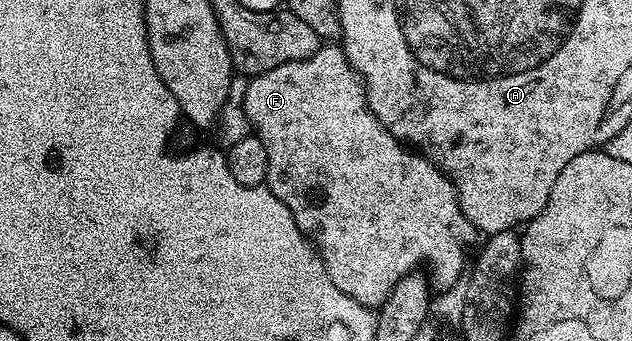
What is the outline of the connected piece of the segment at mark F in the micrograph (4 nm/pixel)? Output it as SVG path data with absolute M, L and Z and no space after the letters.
M319 47L318 51L312 53L308 58L281 64L253 77L246 87L244 107L246 107L246 116L250 120L253 135L258 136L260 142L264 142L264 148L268 150L265 187L269 188L272 194L276 194L276 198L280 198L280 202L284 202L284 206L288 206L288 210L296 218L296 226L300 226L306 239L317 248L318 255L322 257L332 282L336 282L336 286L341 292L348 294L350 298L360 302L364 307L374 310L390 297L391 290L400 282L400 278L404 278L408 273L422 266L418 264L430 263L428 279L435 289L453 289L457 285L454 283L461 276L463 279L464 269L467 267L466 244L473 242L474 236L476 237L476 229L472 222L468 222L468 218L460 206L458 191L455 190L454 183L425 156L411 151L371 114L370 108L366 104L366 89L362 77L346 61L346 54L341 47Z

